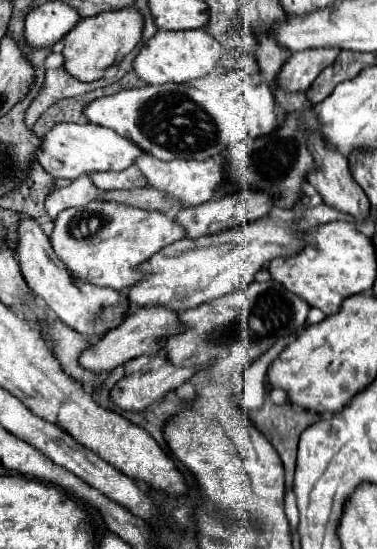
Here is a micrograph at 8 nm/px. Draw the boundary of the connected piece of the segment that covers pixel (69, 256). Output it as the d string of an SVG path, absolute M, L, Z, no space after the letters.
M91 201L85 207L71 207L61 211L55 219L49 241L65 269L75 279L125 293L129 285L137 283L141 277L135 267L169 243L181 239L181 235L183 229L161 211L145 211L119 203Z

